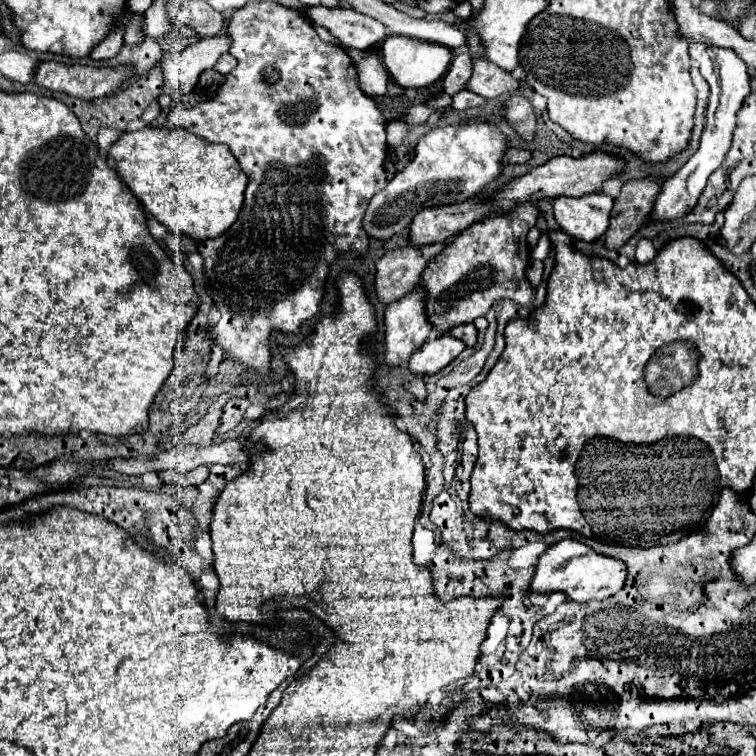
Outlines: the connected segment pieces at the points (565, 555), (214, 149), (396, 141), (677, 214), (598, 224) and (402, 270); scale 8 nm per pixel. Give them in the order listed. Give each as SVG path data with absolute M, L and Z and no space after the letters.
M567 538L553 544L547 552L543 552L537 560L537 570L531 582L531 592L549 594L549 592L565 592L575 602L589 602L589 600L603 600L621 590L627 578L627 566L603 554L593 552L587 544Z
M143 128L137 132L125 132L111 148L109 156L115 164L119 178L127 188L139 198L145 210L165 224L171 232L189 236L193 240L217 238L233 226L237 214L243 206L243 192L247 188L247 178L239 168L237 158L225 144L207 142L183 128Z
M397 120L397 122L387 124L387 142L389 142L393 148L397 148L397 146L403 142L405 136L407 136L407 124L405 124L405 122Z
M691 43L689 45L691 58L699 64L701 76L707 80L711 94L709 94L709 106L707 106L707 124L701 134L701 142L697 152L687 160L687 164L677 170L671 178L663 182L661 194L657 196L655 208L651 212L651 220L673 220L683 218L687 212L693 210L697 204L697 198L701 190L705 188L707 178L721 166L725 160L725 154L729 150L729 142L733 138L733 126L735 126L735 114L741 108L741 102L749 96L749 74L745 62L733 52L717 46L708 46L704 43Z
M589 194L581 198L561 196L553 200L555 220L567 236L593 242L605 234L613 202L615 200L607 194Z
M411 244L389 250L377 262L377 296L385 304L405 296L419 282L419 274L425 270L425 266L429 266L429 258L423 256L419 246Z

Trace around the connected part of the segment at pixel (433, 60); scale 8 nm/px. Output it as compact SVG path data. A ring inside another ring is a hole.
M389 36L381 46L381 58L387 72L395 80L395 84L399 84L401 88L423 88L433 84L447 72L453 56L451 56L451 50L441 44L423 42L407 36Z

